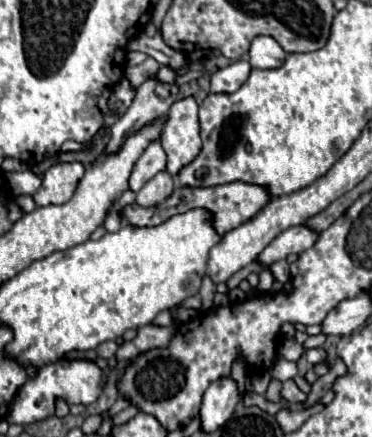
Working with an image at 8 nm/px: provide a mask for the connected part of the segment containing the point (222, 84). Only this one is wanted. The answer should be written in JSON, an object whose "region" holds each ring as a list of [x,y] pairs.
{"region":[[[239,60],[229,64],[227,68],[215,72],[211,76],[211,92],[235,92],[249,78],[251,64],[247,60]]]}

